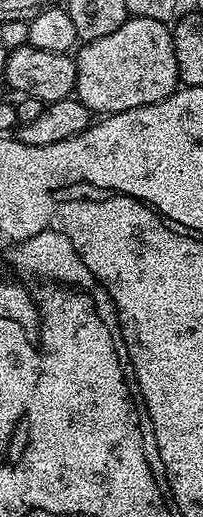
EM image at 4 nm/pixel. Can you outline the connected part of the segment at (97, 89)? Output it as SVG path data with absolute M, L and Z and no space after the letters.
M130 16L122 26L115 28L115 32L84 43L76 51L75 61L75 97L97 116L118 114L162 102L164 98L170 98L179 86L173 31L159 20Z

